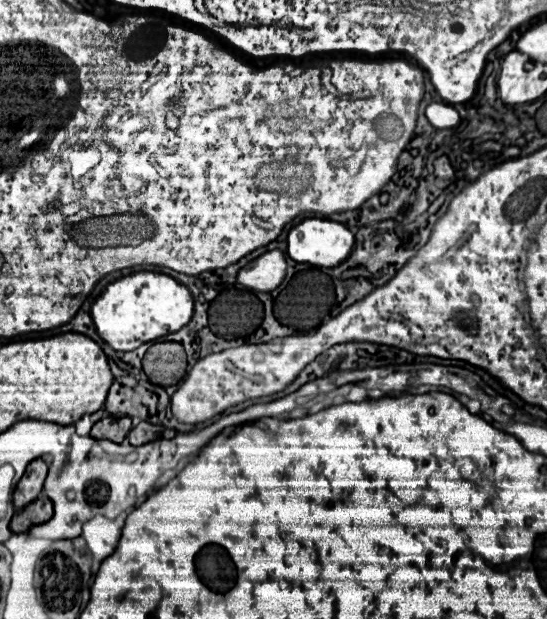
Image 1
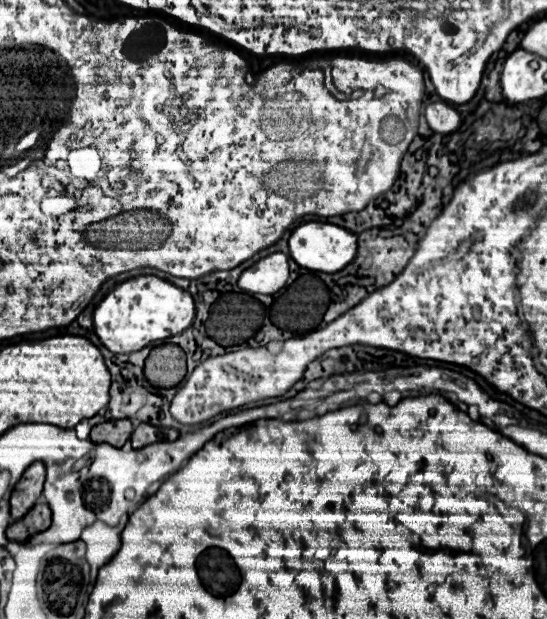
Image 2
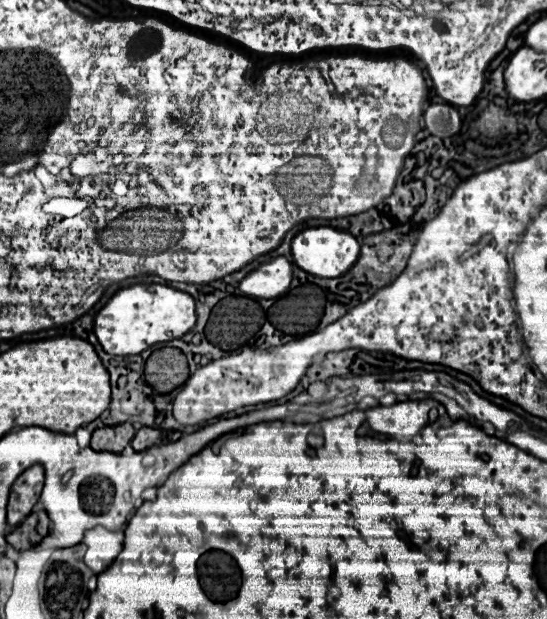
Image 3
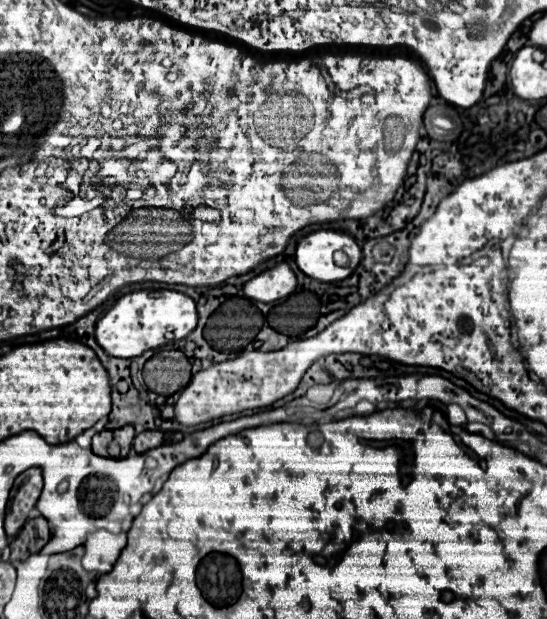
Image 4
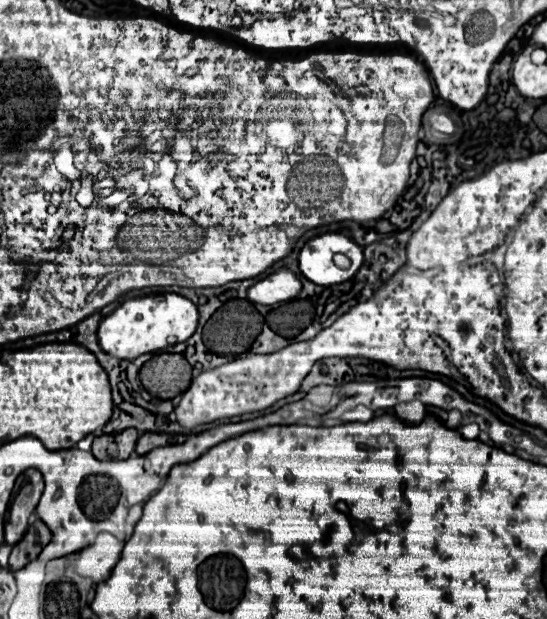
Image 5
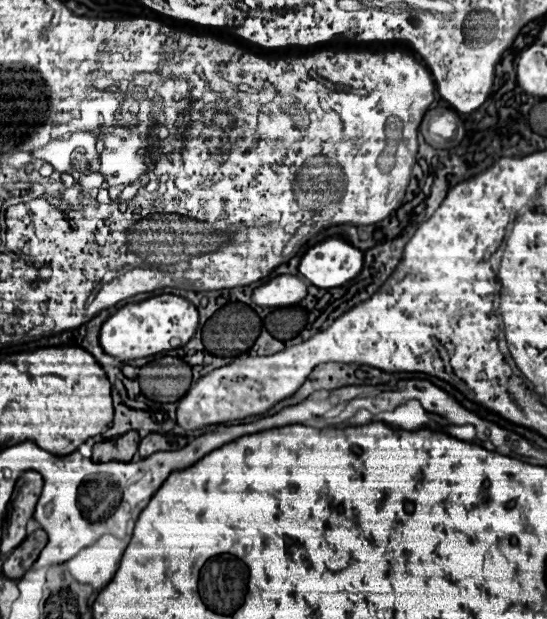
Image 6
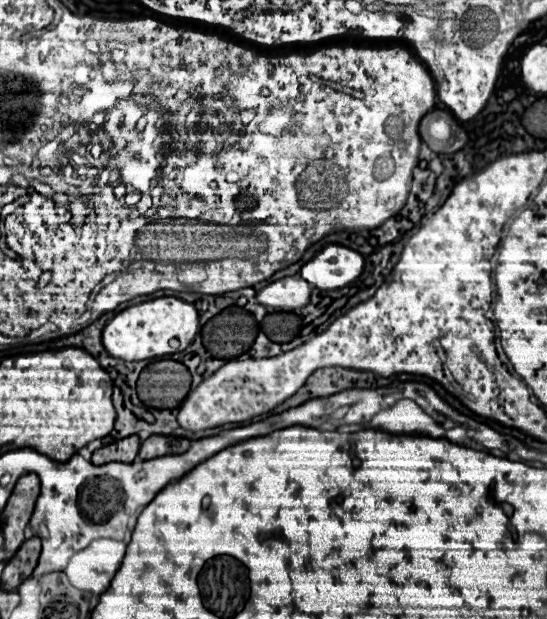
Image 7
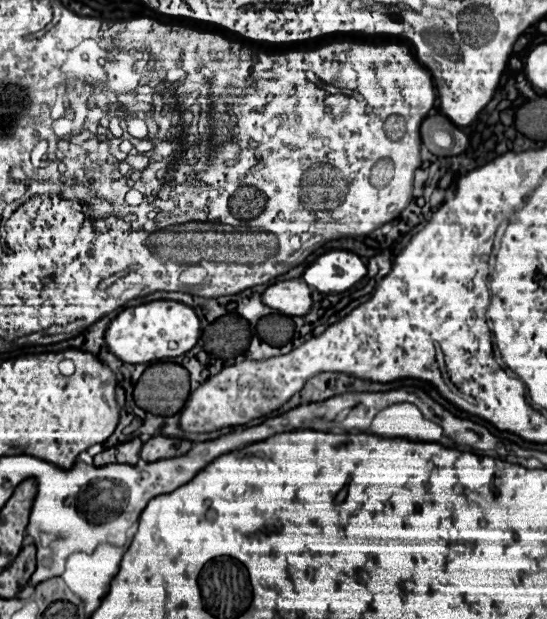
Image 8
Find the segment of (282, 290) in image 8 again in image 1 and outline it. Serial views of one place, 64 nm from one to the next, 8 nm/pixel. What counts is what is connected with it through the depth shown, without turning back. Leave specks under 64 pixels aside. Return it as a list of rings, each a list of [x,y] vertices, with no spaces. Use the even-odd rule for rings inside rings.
[[[270,250],[238,270],[238,282],[254,292],[276,288],[286,274],[286,258],[280,250]]]

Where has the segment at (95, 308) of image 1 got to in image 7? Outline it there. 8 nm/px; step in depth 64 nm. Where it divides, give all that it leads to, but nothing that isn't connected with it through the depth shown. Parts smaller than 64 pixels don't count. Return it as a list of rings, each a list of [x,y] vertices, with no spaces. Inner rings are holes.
[[[162,296],[150,302],[142,302],[136,306],[128,306],[122,312],[118,312],[102,330],[102,344],[106,352],[114,358],[122,358],[128,362],[138,362],[154,356],[174,354],[188,348],[198,334],[198,312],[192,304],[174,298],[174,296]],[[172,342],[178,342],[178,346],[172,346]]]

